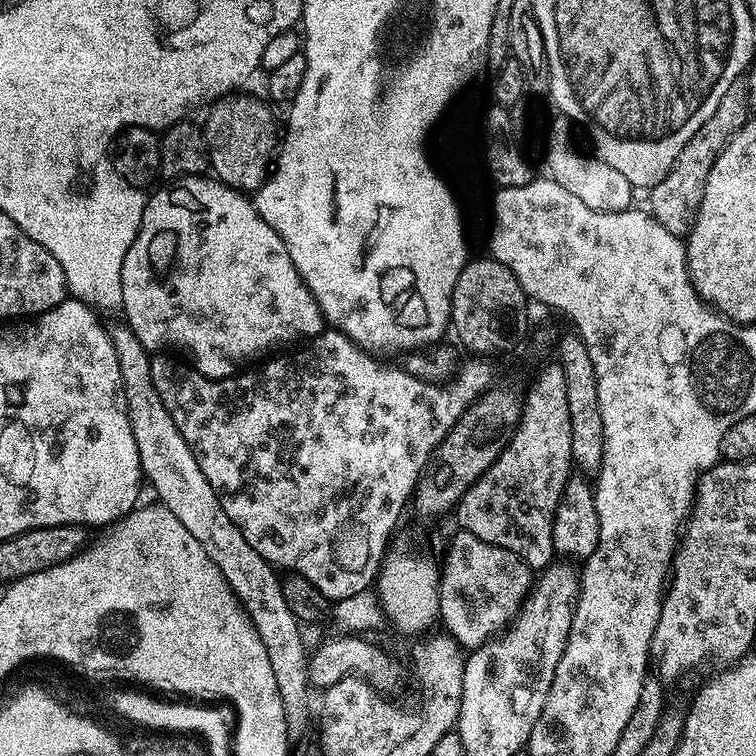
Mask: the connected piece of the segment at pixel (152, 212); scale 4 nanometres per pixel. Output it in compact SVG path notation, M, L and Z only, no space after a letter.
M208 174L182 176L173 179L169 184L172 184L169 188L157 187L155 189L157 192L147 197L140 229L122 262L122 313L124 312L125 316L123 319L128 329L135 334L138 342L142 342L142 346L148 349L149 353L160 354L165 350L176 353L184 348L185 354L189 356L185 357L192 367L212 380L224 380L227 376L237 375L238 368L232 364L246 359L247 356L256 356L259 352L268 352L271 348L282 347L283 344L299 345L301 342L312 340L319 332L325 331L326 321L320 312L318 302L305 286L298 270L294 270L294 262L290 262L290 254L286 254L286 246L282 238L260 217L255 203L245 193Z

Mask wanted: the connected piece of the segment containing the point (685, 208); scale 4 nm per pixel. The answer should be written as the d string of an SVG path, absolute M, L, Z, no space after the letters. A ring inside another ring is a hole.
M740 82L734 83L722 96L722 102L718 102L718 110L714 110L714 114L710 114L710 118L706 118L702 126L698 126L698 134L694 134L694 138L690 138L690 142L682 146L682 154L678 154L678 158L674 158L674 166L670 166L670 174L666 174L662 182L651 188L649 196L652 197L649 198L647 207L652 217L666 226L670 234L684 238L695 229L698 210L704 207L706 178L712 176L712 167L718 154L727 149L730 138L735 136L739 128L743 128L748 119L750 107L747 87Z

